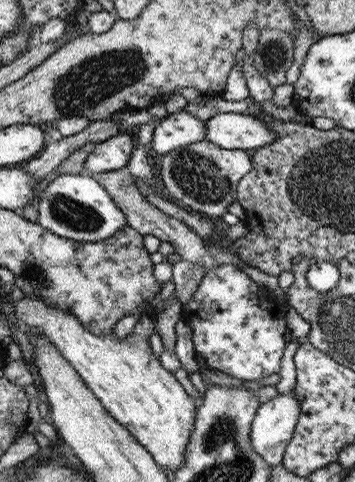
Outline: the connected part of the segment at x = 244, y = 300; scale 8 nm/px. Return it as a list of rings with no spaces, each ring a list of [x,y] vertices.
[[[223,264],[204,274],[197,292],[182,308],[181,317],[191,326],[201,371],[215,369],[243,382],[259,382],[281,371],[281,358],[287,343],[293,339],[291,329],[285,322],[289,309],[290,306],[280,301],[271,289],[259,287],[241,269]]]

